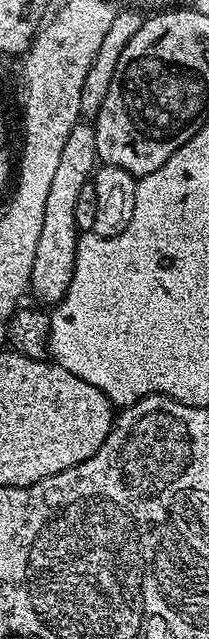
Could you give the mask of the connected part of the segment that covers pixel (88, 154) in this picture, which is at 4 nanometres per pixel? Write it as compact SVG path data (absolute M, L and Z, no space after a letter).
M79 123L72 127L64 148L60 151L60 164L56 167L48 199L44 203L44 227L40 227L40 243L36 243L36 259L32 263L29 292L46 307L61 301L72 283L72 271L76 263L76 247L80 230L76 227L76 195L93 178L99 164L96 151L96 135L90 123Z

